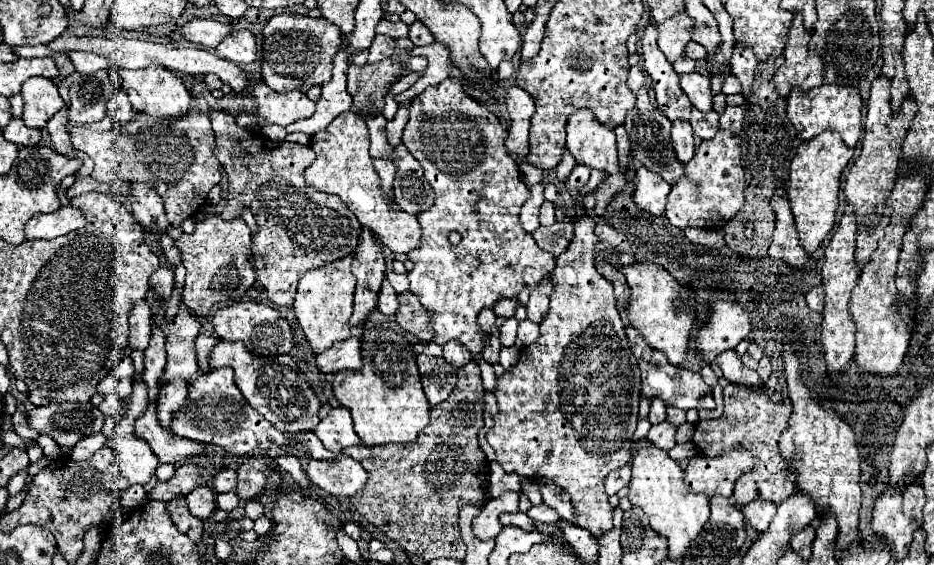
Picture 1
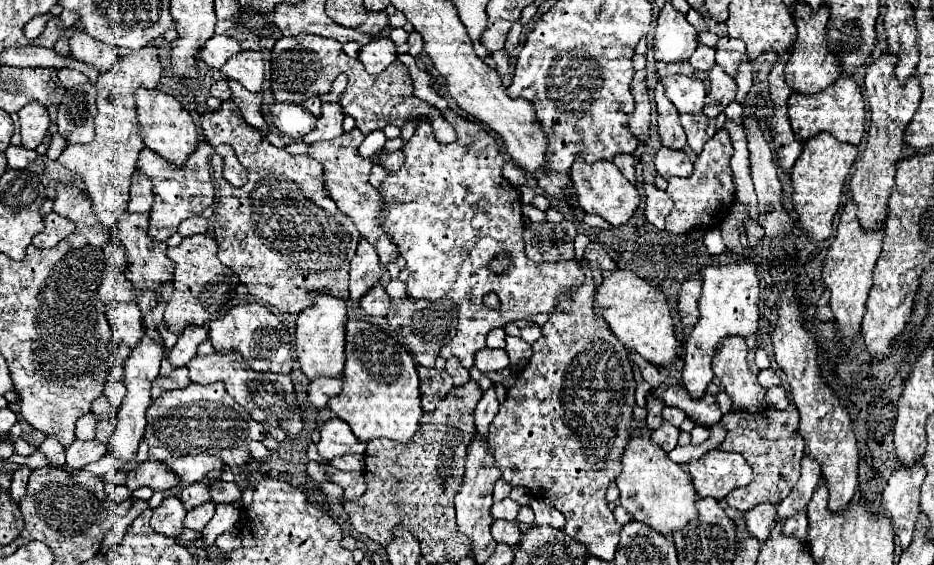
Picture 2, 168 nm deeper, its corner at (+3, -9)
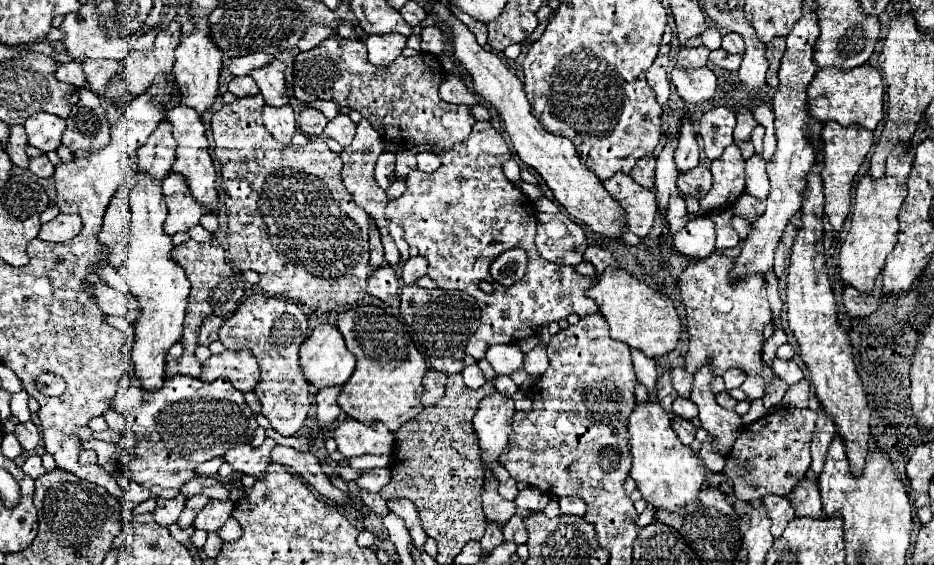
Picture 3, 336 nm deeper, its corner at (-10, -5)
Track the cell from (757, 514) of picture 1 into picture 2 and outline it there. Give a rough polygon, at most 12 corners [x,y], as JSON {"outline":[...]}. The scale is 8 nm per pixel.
{"outline":[[758,504],[746,512],[746,526],[766,540],[776,526],[776,508]]}

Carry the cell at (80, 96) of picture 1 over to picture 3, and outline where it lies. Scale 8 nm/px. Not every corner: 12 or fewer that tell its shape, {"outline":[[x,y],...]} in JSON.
{"outline":[[91,88],[67,116],[63,144],[101,150],[109,144],[103,102]]}

